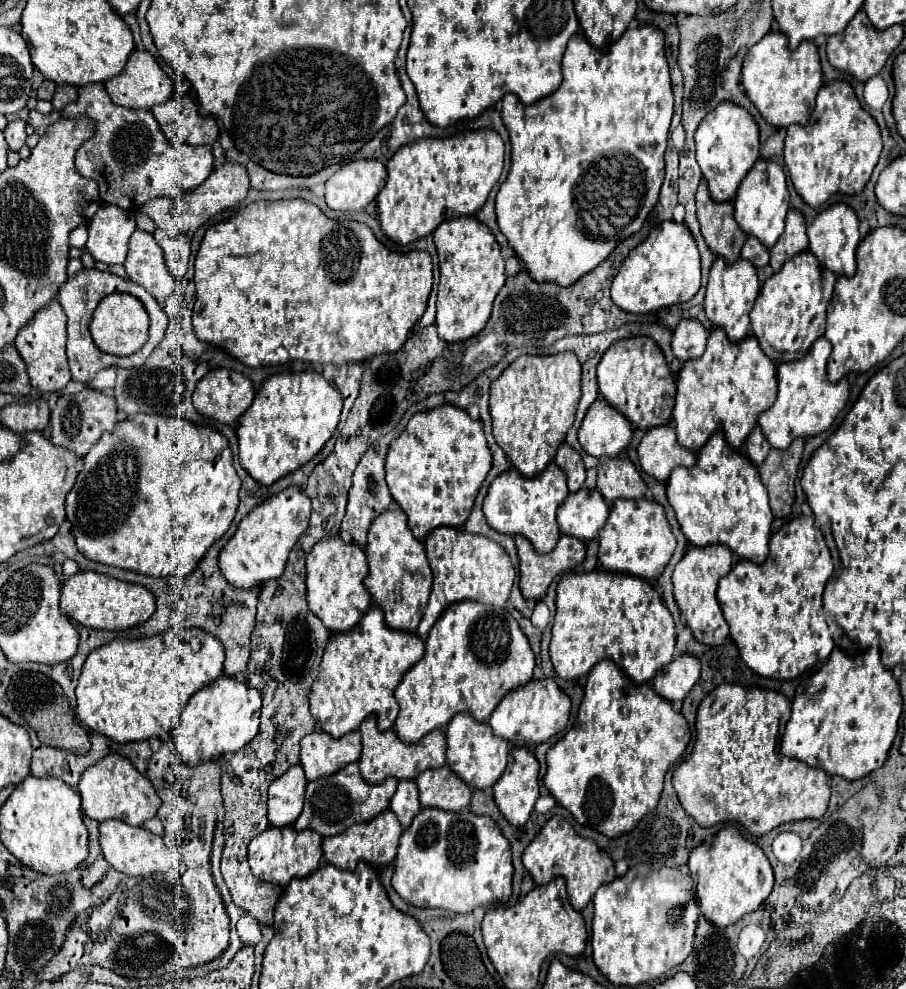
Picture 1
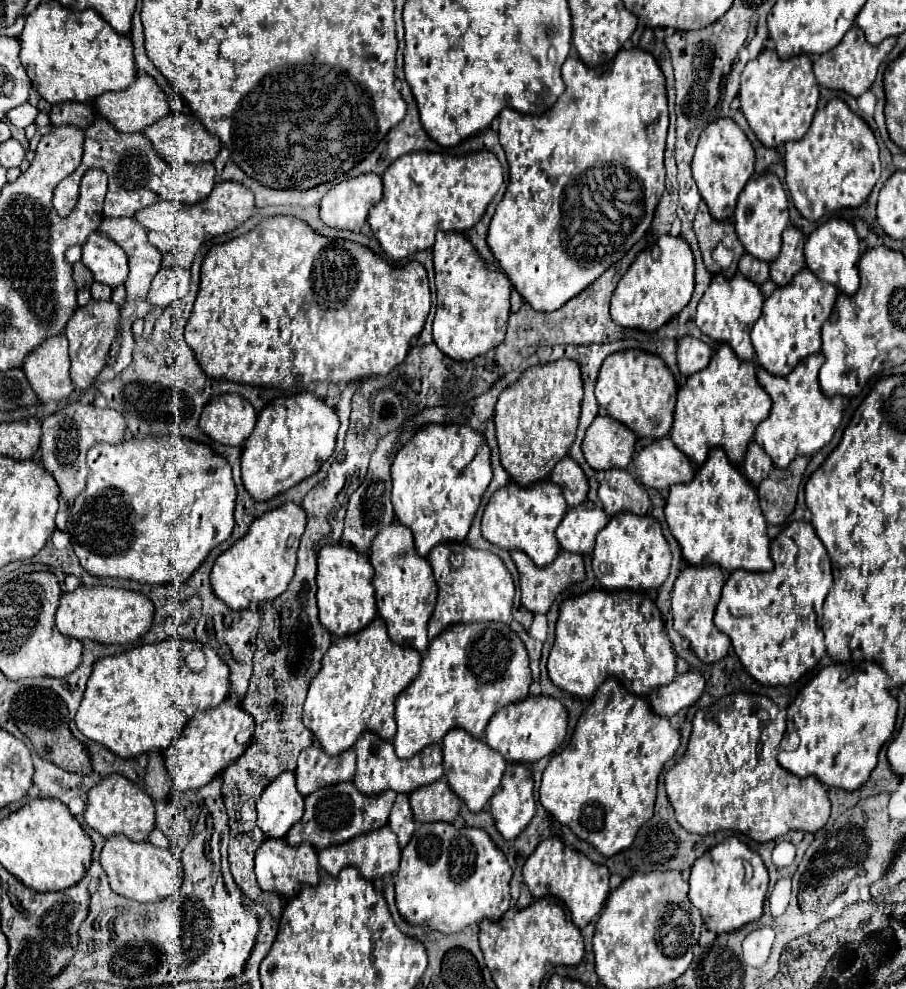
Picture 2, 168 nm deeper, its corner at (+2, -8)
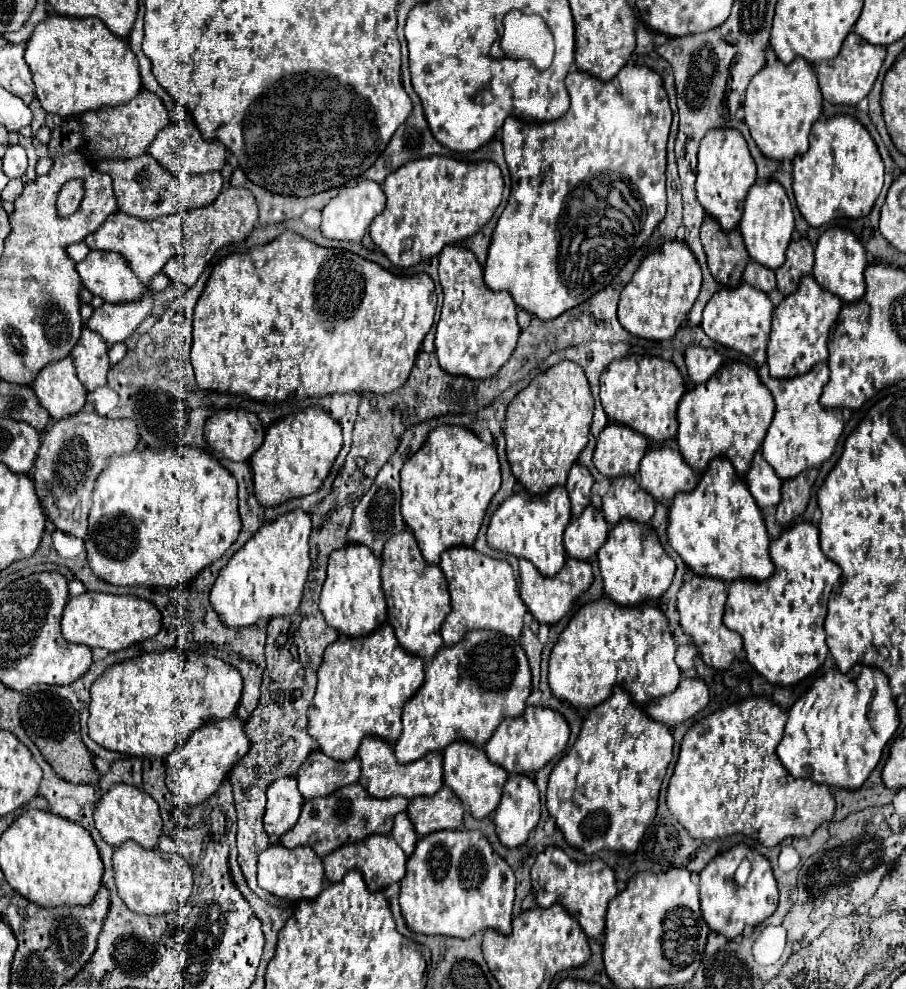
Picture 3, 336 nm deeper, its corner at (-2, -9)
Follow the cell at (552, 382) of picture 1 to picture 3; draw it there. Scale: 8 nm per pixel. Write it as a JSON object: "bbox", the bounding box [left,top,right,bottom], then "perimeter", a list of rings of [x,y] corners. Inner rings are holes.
{"bbox":[505,360,593,494],"perimeter":[[[563,360],[537,374],[507,408],[505,440],[513,476],[531,494],[545,494],[553,486],[565,486],[571,466],[589,442],[593,420],[593,396],[583,368]]]}

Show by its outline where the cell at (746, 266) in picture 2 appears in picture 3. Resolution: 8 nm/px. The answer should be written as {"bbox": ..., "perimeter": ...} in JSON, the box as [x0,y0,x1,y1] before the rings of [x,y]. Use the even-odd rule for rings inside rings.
{"bbox":[743,262,775,292],"perimeter":[[[749,262],[743,272],[743,282],[761,292],[771,292],[775,290],[775,272],[757,262]]]}

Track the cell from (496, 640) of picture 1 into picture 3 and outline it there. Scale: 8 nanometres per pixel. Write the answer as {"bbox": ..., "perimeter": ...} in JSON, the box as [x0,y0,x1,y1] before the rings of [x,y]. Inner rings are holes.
{"bbox":[395,630,531,764],"perimeter":[[[471,630],[457,646],[443,646],[425,670],[425,682],[403,708],[403,732],[395,744],[397,762],[409,764],[429,752],[443,752],[457,740],[483,748],[505,718],[517,718],[531,694],[531,670],[519,642],[487,630]]]}

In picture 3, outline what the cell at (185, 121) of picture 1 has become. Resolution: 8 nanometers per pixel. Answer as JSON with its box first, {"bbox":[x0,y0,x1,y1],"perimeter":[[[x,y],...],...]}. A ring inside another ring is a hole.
{"bbox":[149,122,227,176],"perimeter":[[[171,122],[169,126],[165,126],[157,134],[157,138],[153,140],[149,154],[153,158],[157,158],[157,162],[175,176],[179,176],[179,174],[205,174],[205,172],[221,170],[227,162],[225,146],[221,142],[203,140],[203,136],[199,134],[199,130],[193,122],[181,122],[181,124]]]}

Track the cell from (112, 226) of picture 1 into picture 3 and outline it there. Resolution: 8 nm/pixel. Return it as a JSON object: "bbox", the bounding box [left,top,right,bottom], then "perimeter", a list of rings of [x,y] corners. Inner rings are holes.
{"bbox":[77,252,145,304],"perimeter":[[[89,252],[87,258],[77,264],[77,274],[93,296],[101,296],[111,304],[133,302],[145,294],[145,284],[137,280],[125,258],[117,252]]]}

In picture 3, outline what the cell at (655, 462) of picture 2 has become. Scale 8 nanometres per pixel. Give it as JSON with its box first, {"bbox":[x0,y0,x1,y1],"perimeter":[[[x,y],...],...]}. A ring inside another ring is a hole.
{"bbox":[639,448,699,504],"perimeter":[[[677,448],[649,450],[639,468],[639,486],[655,500],[669,504],[677,492],[689,492],[699,476],[689,468]]]}

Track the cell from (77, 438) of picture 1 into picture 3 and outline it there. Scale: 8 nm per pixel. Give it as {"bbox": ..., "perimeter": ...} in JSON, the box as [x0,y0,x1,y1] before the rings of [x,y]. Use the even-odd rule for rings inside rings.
{"bbox":[35,412,139,538],"perimeter":[[[79,412],[47,426],[41,436],[41,448],[35,460],[35,488],[41,496],[45,516],[57,530],[85,538],[87,514],[91,508],[91,494],[95,480],[109,464],[113,454],[129,454],[139,442],[139,432],[133,420],[111,420],[97,412]]]}

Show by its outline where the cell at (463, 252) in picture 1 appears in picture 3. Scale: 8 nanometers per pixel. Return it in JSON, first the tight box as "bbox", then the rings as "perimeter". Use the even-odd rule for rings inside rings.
{"bbox":[435,246,521,380],"perimeter":[[[445,246],[439,254],[439,280],[445,294],[435,334],[435,356],[439,366],[451,376],[469,376],[475,380],[491,378],[509,362],[521,334],[517,306],[511,294],[489,290],[475,254],[461,246]]]}

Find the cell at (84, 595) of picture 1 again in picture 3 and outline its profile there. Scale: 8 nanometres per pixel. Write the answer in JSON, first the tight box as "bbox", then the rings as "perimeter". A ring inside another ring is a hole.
{"bbox":[61,592,161,652],"perimeter":[[[83,592],[81,596],[69,598],[61,618],[61,632],[67,642],[83,644],[89,648],[105,648],[107,652],[129,648],[141,640],[155,636],[159,630],[161,630],[161,612],[151,602],[137,596]]]}

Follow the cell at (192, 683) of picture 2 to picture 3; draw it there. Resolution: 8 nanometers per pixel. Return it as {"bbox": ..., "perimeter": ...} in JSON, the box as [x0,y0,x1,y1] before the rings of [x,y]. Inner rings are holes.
{"bbox":[89,648,243,756],"perimeter":[[[179,648],[141,654],[105,670],[91,688],[89,738],[131,756],[169,756],[193,730],[235,716],[243,678],[227,662]]]}

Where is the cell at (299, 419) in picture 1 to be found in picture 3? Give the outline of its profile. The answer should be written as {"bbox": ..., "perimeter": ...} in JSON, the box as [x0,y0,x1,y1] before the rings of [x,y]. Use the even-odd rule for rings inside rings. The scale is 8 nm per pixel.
{"bbox":[251,406,343,506],"perimeter":[[[311,406],[287,420],[277,420],[267,428],[265,442],[263,446],[253,454],[251,458],[251,468],[253,468],[253,482],[255,482],[255,496],[263,506],[277,506],[283,504],[291,498],[301,498],[307,494],[313,494],[321,488],[325,478],[329,476],[333,462],[343,446],[343,436],[341,436],[341,426],[331,418],[329,412],[323,408]]]}

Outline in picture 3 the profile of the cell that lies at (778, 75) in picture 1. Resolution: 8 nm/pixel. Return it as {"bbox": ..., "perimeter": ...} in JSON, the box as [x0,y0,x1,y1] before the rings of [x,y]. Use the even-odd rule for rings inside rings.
{"bbox":[743,58,823,160],"perimeter":[[[795,58],[791,64],[777,60],[773,64],[767,64],[749,82],[743,102],[745,124],[749,126],[755,144],[767,158],[793,160],[797,154],[803,154],[809,148],[807,138],[811,126],[821,116],[821,104],[823,98],[813,66],[803,58]]]}

